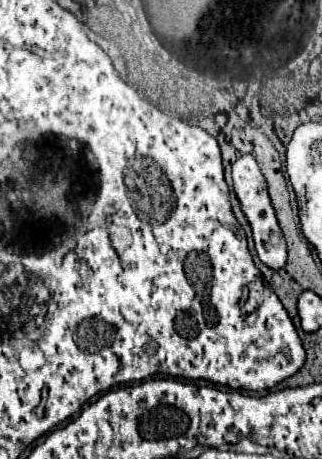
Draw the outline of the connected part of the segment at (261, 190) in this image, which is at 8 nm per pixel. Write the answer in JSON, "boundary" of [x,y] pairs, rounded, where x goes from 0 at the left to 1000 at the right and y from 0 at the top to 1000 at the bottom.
{"boundary":[[[761,336],[748,344],[736,344],[736,353],[724,357],[724,414],[748,440],[748,458],[767,471],[780,497],[786,497],[786,523],[792,523],[792,545],[798,558],[817,575],[829,575],[848,588],[866,588],[873,580],[885,580],[885,562],[891,562],[891,545],[885,545],[885,519],[879,505],[866,497],[835,418],[829,418],[829,392],[804,366],[804,353],[792,349],[792,340]]]}

